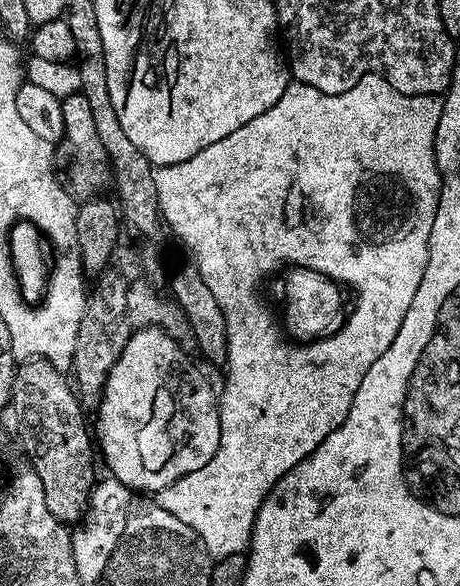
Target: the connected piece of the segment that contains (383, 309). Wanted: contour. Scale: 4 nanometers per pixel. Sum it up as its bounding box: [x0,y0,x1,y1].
[153,72,443,556]

